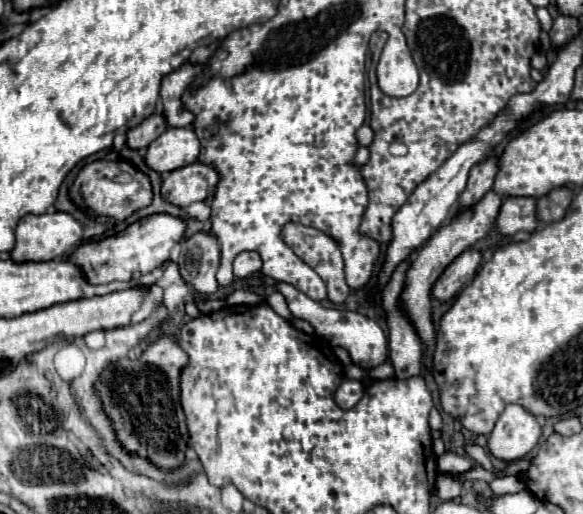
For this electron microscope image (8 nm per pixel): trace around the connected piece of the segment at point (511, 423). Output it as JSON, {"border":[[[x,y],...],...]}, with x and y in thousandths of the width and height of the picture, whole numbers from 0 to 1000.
{"border":[[[873,786],[852,813],[835,872],[846,887],[880,899],[904,887],[925,860],[928,829],[894,786]]]}

